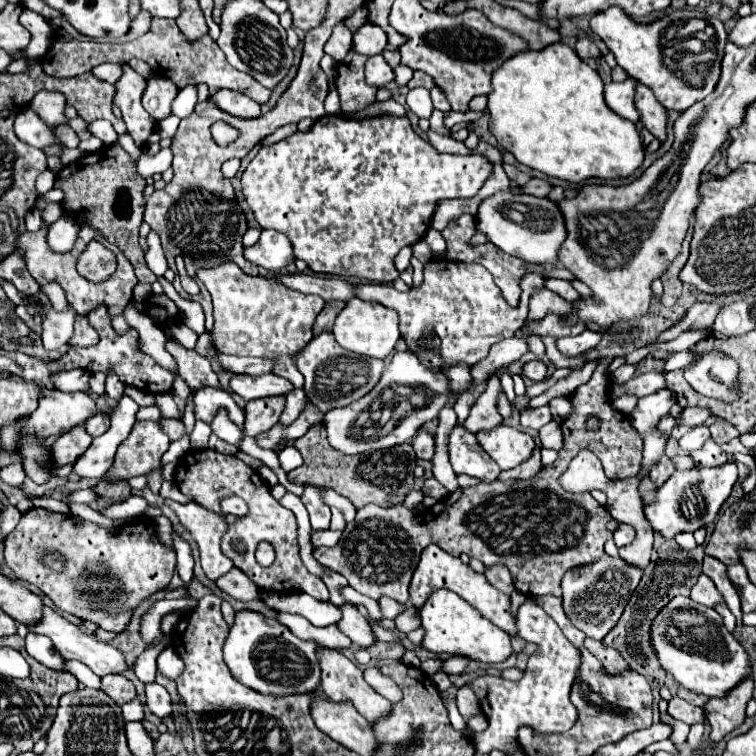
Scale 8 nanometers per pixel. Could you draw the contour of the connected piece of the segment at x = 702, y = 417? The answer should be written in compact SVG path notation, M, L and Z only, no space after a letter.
M687 407L687 409L683 409L683 413L681 413L681 421L683 421L683 425L687 425L687 427L697 427L697 425L703 425L707 419L711 417L711 411L705 407Z

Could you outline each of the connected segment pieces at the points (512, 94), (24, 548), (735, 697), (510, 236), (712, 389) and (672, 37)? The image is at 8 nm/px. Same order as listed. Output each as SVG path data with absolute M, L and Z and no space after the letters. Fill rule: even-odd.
M553 43L543 51L523 51L507 59L493 73L493 91L489 95L487 111L491 117L489 129L505 151L513 153L521 165L569 183L581 183L591 177L625 179L641 167L645 157L643 141L635 123L617 117L607 107L599 73L581 61L565 43Z
M33 507L21 515L17 527L5 537L5 563L15 571L17 579L39 587L61 611L93 621L101 629L123 633L137 605L169 587L175 573L175 551L157 539L153 519L145 515L117 529L107 529ZM45 551L65 557L63 571L51 571L43 565ZM81 585L89 587L83 591ZM117 585L123 585L121 593L117 593Z
M745 679L741 685L729 691L727 697L709 699L703 705L705 719L711 725L709 731L711 745L717 745L725 735L729 735L745 721L745 707L749 699L753 699L753 679Z
M499 191L483 199L475 215L477 233L487 235L487 241L493 243L503 253L519 257L527 263L545 263L557 267L557 247L565 241L565 221L557 205L545 197L533 197L517 191Z
M705 351L685 369L687 383L705 397L733 403L739 399L737 363L721 351Z
M611 7L591 19L591 29L617 57L617 65L629 77L651 87L667 109L681 113L717 87L727 43L727 33L717 17L709 17L699 9L677 9L655 23L635 23L621 9Z

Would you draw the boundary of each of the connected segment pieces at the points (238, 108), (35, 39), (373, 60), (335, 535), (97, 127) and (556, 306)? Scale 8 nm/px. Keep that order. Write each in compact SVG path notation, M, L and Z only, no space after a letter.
M221 89L217 95L211 97L211 101L221 111L225 111L229 115L235 115L239 119L255 119L255 117L261 115L261 107L253 99L249 99L243 93L237 93L237 91Z
M23 9L21 13L21 23L31 31L31 43L27 45L27 55L37 59L45 57L51 43L51 35L53 35L49 23L41 15L27 9Z
M373 55L367 59L365 63L365 79L369 85L377 85L383 87L385 83L393 81L393 69L387 65L387 61L383 59L383 55Z
M319 531L319 533L315 533L313 537L311 537L311 543L315 545L315 547L321 547L321 545L335 545L337 541L339 541L339 531Z
M95 120L93 123L87 123L87 131L104 143L104 145L111 145L117 140L117 133L112 124L107 120Z
M541 289L531 297L529 303L529 315L525 319L527 321L539 321L543 319L547 313L569 313L571 311L571 303L567 303L565 299L561 299L559 295L555 295L549 289Z

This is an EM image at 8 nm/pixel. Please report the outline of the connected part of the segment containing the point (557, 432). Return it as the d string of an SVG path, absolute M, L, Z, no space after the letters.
M551 421L539 430L539 438L542 447L559 451L563 447L563 433L557 421Z

